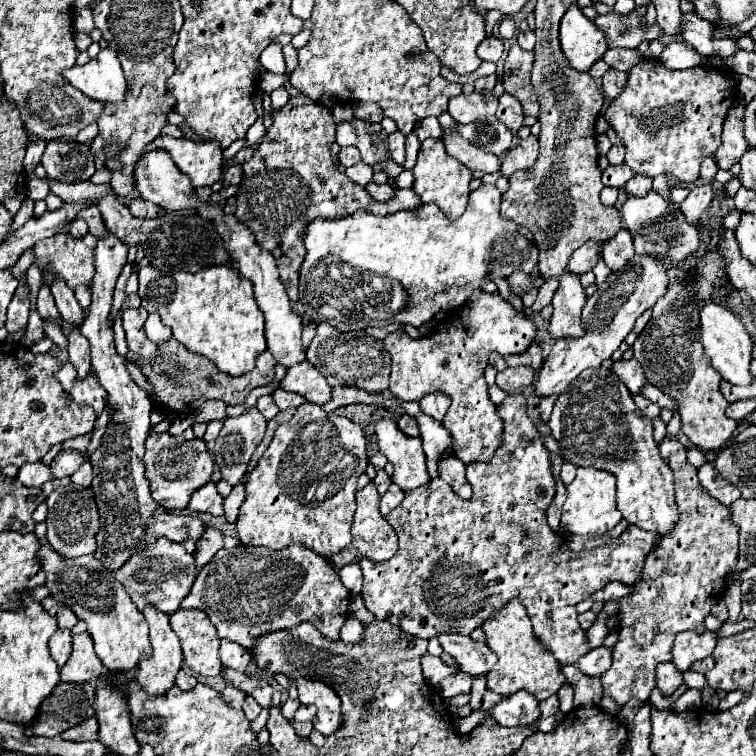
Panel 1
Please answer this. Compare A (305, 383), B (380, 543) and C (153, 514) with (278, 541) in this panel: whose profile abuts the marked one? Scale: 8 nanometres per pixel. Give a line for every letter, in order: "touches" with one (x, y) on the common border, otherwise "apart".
A: touches (313, 403)
B: touches (351, 526)
C: apart

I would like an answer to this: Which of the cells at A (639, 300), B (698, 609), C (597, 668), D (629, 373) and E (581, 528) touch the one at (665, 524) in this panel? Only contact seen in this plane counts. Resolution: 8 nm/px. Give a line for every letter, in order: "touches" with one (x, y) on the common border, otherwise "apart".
A: touches (577, 376)
B: touches (674, 489)
C: apart
D: touches (623, 383)
E: touches (616, 484)

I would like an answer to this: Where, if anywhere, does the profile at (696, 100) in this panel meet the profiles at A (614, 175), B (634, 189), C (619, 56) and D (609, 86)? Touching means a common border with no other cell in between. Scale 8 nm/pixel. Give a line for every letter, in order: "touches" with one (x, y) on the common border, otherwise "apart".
A: touches (630, 168)
B: touches (644, 175)
C: touches (635, 64)
D: touches (622, 86)

